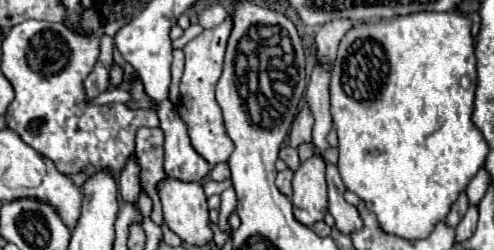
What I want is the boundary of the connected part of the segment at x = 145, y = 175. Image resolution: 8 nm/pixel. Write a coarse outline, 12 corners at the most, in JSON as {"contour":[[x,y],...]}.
{"contour":[[160,127],[136,131],[140,191],[152,199],[150,219],[160,225],[156,185],[164,177]]}

